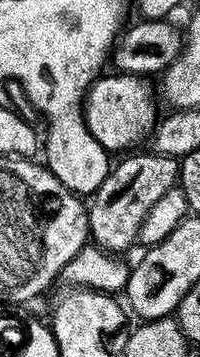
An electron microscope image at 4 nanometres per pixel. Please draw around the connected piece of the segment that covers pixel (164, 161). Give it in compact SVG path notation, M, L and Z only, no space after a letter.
M147 150L141 156L128 154L121 164L113 163L108 169L108 176L90 197L88 210L88 231L95 247L113 254L124 251L140 238L140 227L154 207L154 202L166 194L166 190L177 187L180 178L180 160L175 156L164 156L161 152Z

